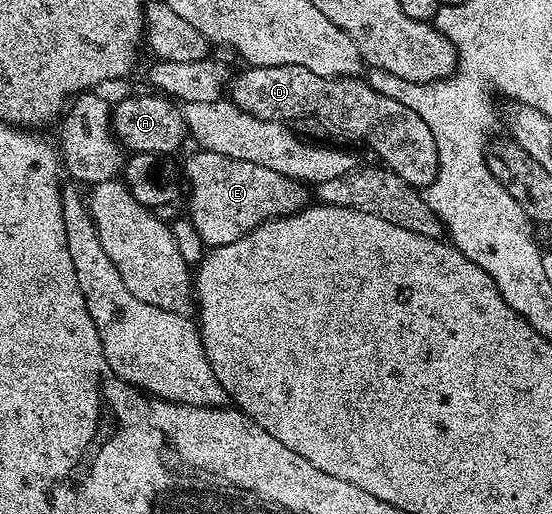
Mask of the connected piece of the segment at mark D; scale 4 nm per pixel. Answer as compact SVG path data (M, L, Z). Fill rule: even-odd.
M251 65L249 68L246 68L246 71L243 72L242 75L239 76L238 79L235 77L233 79L234 82L234 95L232 95L232 101L239 108L244 110L247 113L254 114L260 120L268 120L268 121L276 121L283 122L285 124L293 123L293 118L302 118L306 116L306 114L310 110L314 110L311 115L311 119L317 120L318 122L322 121L324 125L331 126L332 129L335 130L338 134L343 134L346 138L359 138L360 141L363 142L366 146L371 146L372 149L378 153L377 161L381 163L381 165L385 166L386 169L392 171L394 174L398 174L402 179L406 181L409 186L415 188L425 188L429 186L430 182L433 180L435 173L438 170L438 160L437 160L437 148L434 137L432 136L432 132L428 128L428 124L424 124L424 120L421 118L417 112L410 109L409 105L406 105L403 101L397 102L394 98L389 98L386 94L377 94L376 91L373 90L372 87L369 86L366 82L361 82L361 77L351 76L351 77L338 77L336 79L333 78L321 78L318 75L314 75L311 71L304 67L300 66L253 66Z

